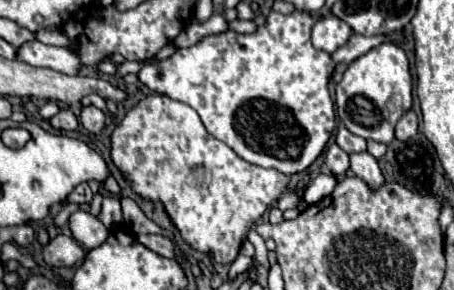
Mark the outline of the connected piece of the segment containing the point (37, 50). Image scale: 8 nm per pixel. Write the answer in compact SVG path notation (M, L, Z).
M39 40L23 44L17 50L17 60L31 64L31 66L51 68L61 74L79 74L79 70L83 68L81 58L73 50L47 46L47 44L41 44Z

